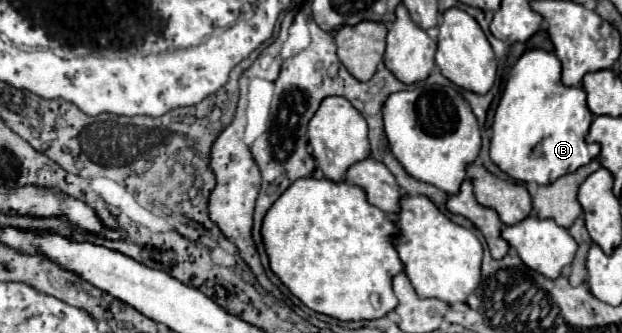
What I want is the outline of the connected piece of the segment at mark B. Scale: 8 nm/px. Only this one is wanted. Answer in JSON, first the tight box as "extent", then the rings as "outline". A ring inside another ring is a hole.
{"extent":[490,49,600,185],"outline":[[[530,49],[512,67],[508,83],[504,87],[504,91],[534,91],[534,95],[546,95],[546,103],[542,103],[542,115],[538,115],[538,123],[542,123],[542,139],[538,139],[538,143],[530,147],[530,151],[502,143],[502,135],[498,135],[498,123],[492,125],[494,133],[490,139],[490,159],[518,181],[538,185],[554,183],[558,177],[590,163],[600,153],[600,147],[596,143],[586,141],[586,133],[592,123],[592,113],[586,105],[586,93],[582,87],[566,87],[560,81],[560,67],[562,63],[558,63],[558,57],[554,53],[548,53],[544,49]],[[538,145],[540,155],[534,157],[532,151]]]}

